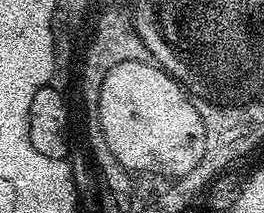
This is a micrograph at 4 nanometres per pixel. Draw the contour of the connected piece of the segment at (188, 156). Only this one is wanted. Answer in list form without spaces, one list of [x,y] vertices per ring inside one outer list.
[[[148,61],[114,65],[102,81],[99,112],[106,145],[126,169],[179,177],[198,165],[203,123],[190,105],[185,88],[167,70],[159,71]]]

